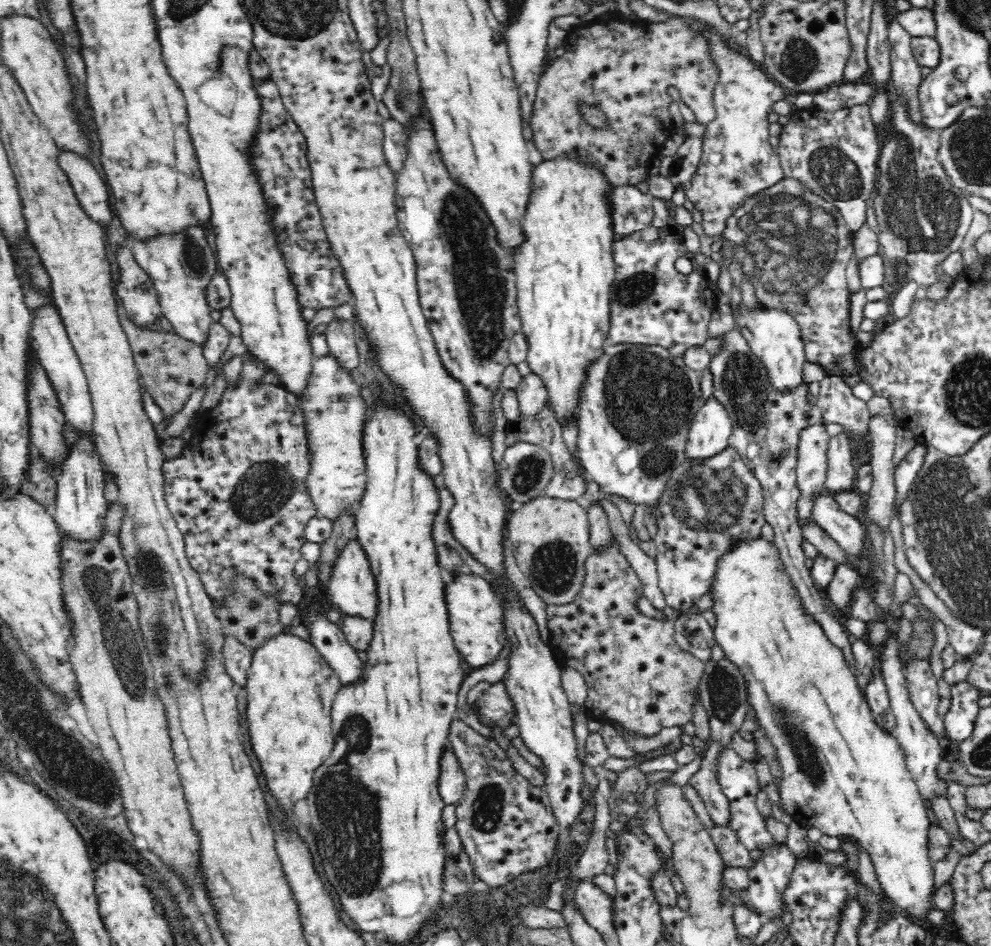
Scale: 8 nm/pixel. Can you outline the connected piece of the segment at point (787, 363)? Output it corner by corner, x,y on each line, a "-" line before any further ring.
744,302
730,307
734,326
740,328
752,350
768,367
771,381
778,388
792,388
800,384
803,381
802,368
807,358
803,332
793,312
775,306
768,308
761,303
756,308
748,308

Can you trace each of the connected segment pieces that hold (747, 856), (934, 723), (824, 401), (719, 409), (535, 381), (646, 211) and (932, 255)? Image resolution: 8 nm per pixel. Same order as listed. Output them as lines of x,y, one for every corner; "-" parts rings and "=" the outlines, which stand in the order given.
715,825
709,829
709,833
726,867
744,869
746,874
753,870
758,863
758,854
744,848
734,831
726,825
=
913,662
909,664
907,673
905,678
907,692
918,716
934,735
944,738
943,745
949,744
943,716
938,714
938,703
941,697
937,679
930,670
930,662
=
827,374
819,385
817,405
822,409
823,422
843,424
856,441
867,439
871,416
866,403
850,392
842,377
=
712,397
695,414
693,423
690,425
689,433
684,448
686,461
705,461
713,456
724,452
730,446
728,438
732,434
732,421
728,411
=
530,373
522,377
518,388
515,388
519,416
531,417
546,409
546,387
538,376
=
608,182
608,188
604,190
607,196
607,208
610,212
610,226
614,231
614,241
622,239
636,232
636,230
652,232
653,217
653,197
644,194
639,185
636,184
611,184
=
897,100
897,104
892,108
894,112
891,120
892,130
888,138
882,141
878,194
872,199
880,229
877,234
881,246
880,255
885,259
888,268
889,262
892,262
896,256
907,258
911,268
911,278
922,286
929,286
940,282
940,275
936,273
935,267
942,263
946,254
959,250
974,212
967,201
966,192
955,188
936,157
939,132
932,129
922,132
916,126
912,126
908,121
908,115
904,113
902,100

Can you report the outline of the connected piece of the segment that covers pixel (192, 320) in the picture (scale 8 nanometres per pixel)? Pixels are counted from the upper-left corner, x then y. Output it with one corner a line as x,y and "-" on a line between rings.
188,230
176,240
156,240
144,245
133,241
137,263
153,278
159,294
161,313
171,322
174,333
184,341
207,349
210,342
210,327
213,323
210,317
212,308
207,299
207,286
212,280
216,269
214,252
209,248
202,230

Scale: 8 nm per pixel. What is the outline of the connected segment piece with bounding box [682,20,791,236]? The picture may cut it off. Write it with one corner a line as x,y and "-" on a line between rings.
702,20
706,27
708,40
708,58
715,66
718,79
713,92
713,106
717,112
714,120
707,124
705,135
701,138
702,154
696,174
689,183
682,188
688,195
688,200
694,203
696,209
702,213
701,225
708,236
720,235
727,227
728,219
737,212
746,200
778,184
785,176
781,169
779,154
772,148
770,138
770,120
768,114
774,112
774,104
786,98
791,92
772,79
764,68
760,68
756,61
750,59
746,52
740,52
730,44
730,40
716,28

